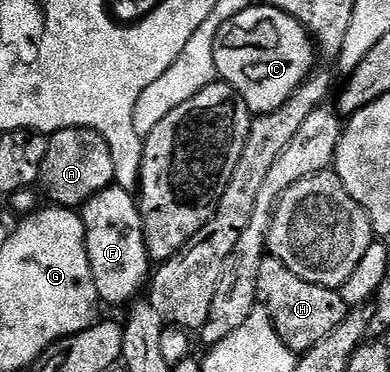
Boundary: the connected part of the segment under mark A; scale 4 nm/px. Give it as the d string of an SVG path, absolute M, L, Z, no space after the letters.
M60 129L58 132L48 137L48 150L46 160L42 163L39 184L44 185L48 192L48 197L53 206L61 209L79 210L98 191L108 189L114 184L114 158L110 155L110 147L106 139L98 131L93 129Z

